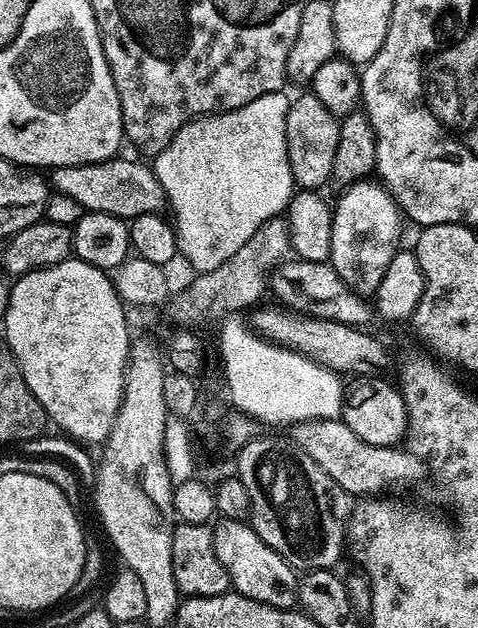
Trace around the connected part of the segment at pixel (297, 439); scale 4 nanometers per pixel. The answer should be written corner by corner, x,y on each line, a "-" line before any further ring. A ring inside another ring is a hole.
340,418
305,420
294,424
290,431
290,440
321,465
321,469
333,477
348,495
375,495
393,483
413,483
427,473
426,462
415,452
396,446
375,446
362,441

